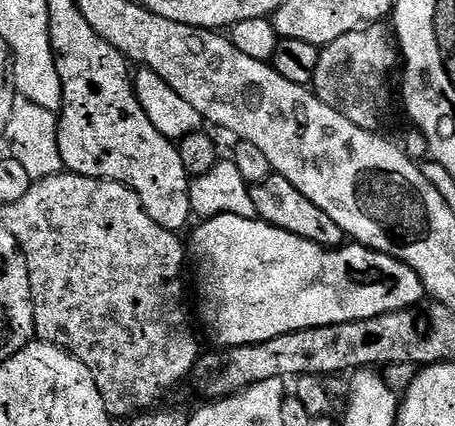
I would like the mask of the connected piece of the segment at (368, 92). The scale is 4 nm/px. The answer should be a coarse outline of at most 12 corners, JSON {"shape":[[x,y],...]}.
{"shape":[[383,26],[338,37],[314,94],[379,132],[392,111],[398,47]]}

